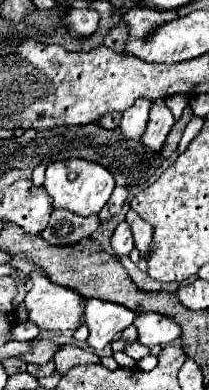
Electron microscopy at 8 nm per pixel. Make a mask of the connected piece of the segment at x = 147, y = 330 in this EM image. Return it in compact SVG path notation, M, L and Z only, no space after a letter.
M157 312L139 314L135 326L139 330L139 342L143 342L147 348L171 344L181 334L181 328L169 316Z

